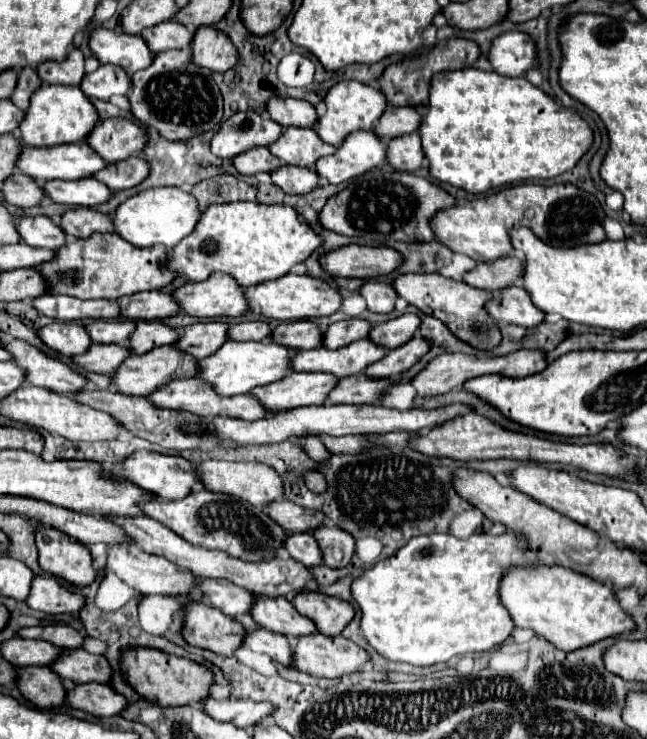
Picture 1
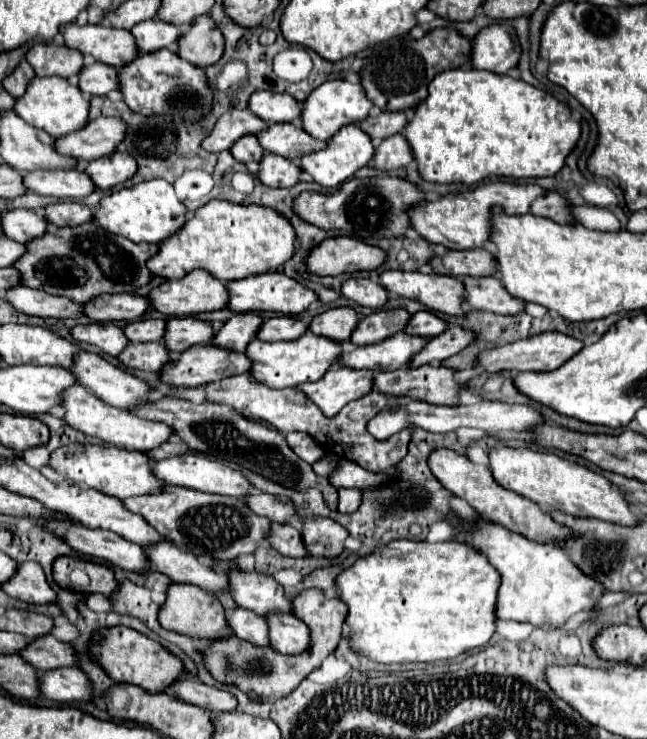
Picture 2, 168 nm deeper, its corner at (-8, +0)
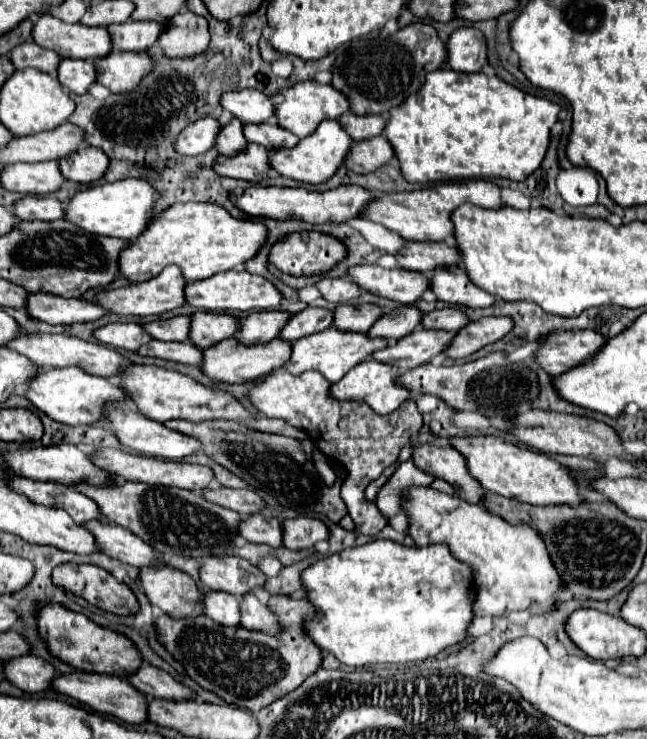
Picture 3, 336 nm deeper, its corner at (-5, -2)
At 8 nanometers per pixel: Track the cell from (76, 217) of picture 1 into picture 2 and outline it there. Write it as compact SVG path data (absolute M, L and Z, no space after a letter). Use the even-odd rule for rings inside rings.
M58 202L44 208L44 218L54 226L78 226L92 220L90 208L78 202Z

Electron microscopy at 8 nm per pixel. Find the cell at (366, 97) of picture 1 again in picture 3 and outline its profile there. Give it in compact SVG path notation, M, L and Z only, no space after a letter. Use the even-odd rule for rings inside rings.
M315 80L299 82L299 84L283 90L281 96L285 96L285 100L281 104L277 104L277 122L281 128L287 128L289 132L293 132L299 138L311 136L323 120L339 120L345 112L351 110L351 102L345 94L335 90L331 84L319 84Z

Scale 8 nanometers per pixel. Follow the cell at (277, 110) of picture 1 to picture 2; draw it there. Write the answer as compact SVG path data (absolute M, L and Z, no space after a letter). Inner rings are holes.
M258 90L248 100L248 110L268 124L296 122L300 118L300 104L290 94Z

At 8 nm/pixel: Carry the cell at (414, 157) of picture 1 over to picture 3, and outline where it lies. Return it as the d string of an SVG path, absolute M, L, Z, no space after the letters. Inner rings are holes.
M375 136L363 142L355 142L351 154L347 156L347 166L357 174L369 174L395 156L391 142L385 136Z

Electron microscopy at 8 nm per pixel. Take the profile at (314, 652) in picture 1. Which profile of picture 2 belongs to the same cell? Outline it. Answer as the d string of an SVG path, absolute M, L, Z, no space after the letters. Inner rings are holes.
M274 612L274 616L266 616L270 628L270 646L282 654L302 654L310 646L310 630L296 616L286 616L286 612Z

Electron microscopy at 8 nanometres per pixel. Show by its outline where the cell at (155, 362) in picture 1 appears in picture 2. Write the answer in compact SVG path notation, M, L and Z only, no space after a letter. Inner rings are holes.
M212 344L192 346L178 360L162 370L162 380L174 386L194 388L206 386L226 376L244 374L250 370L250 358L240 352L230 352Z

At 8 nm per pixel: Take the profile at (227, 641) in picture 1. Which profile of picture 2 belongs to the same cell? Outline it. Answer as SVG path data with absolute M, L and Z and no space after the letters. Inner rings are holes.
M172 582L168 586L166 602L160 606L158 620L164 628L174 630L174 632L184 634L184 636L194 636L194 638L214 640L214 638L222 638L222 636L232 634L232 630L226 622L226 614L224 614L224 608L222 608L220 600L210 592L202 592L202 588L194 588L192 584Z

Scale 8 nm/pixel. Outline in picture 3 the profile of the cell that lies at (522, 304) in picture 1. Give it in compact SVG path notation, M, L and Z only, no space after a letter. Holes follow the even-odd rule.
M463 266L435 270L431 278L431 290L439 300L465 308L491 308L495 304L495 296L475 286Z

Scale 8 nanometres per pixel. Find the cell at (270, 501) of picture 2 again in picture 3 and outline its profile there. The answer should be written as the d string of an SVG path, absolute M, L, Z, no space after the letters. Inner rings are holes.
M207 488L203 496L223 508L235 510L241 516L257 514L265 508L265 500L253 490L233 490L233 488Z

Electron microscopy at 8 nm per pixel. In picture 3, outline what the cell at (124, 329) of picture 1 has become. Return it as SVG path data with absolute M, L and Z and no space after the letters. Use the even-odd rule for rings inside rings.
M175 316L175 318L169 318L169 320L153 320L153 322L143 324L143 330L155 340L183 342L187 338L189 318L191 316Z

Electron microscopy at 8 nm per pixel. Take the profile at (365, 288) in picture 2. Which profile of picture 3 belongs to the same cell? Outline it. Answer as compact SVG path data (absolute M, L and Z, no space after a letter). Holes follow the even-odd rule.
M323 278L317 282L317 288L321 290L323 298L337 304L347 304L361 296L361 288L351 282L351 278Z

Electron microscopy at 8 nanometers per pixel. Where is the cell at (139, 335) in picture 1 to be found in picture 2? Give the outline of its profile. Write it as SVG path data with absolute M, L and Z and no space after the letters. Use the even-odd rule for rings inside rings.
M184 316L184 318L168 318L166 326L166 348L174 358L188 350L190 346L196 344L210 344L214 338L214 328L210 322L198 320L194 316Z

